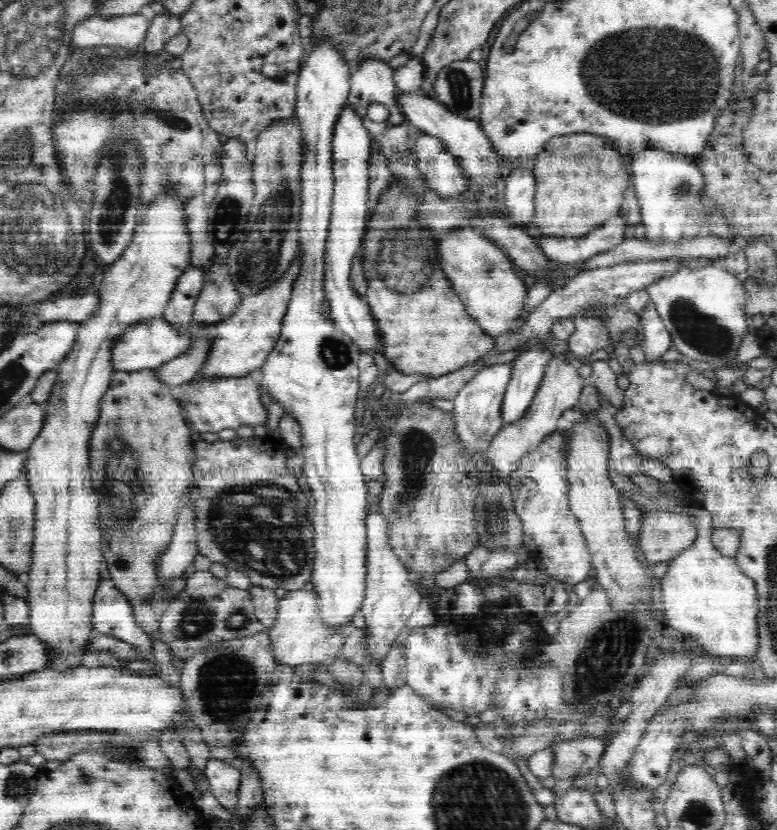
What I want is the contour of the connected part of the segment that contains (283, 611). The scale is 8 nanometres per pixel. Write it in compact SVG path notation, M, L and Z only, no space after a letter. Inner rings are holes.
M294 590L288 592L279 600L275 610L275 621L267 628L271 656L277 664L298 666L308 663L329 663L331 658L339 658L346 640L347 624L340 626L340 630L331 630L321 624L318 614L318 603L314 591Z

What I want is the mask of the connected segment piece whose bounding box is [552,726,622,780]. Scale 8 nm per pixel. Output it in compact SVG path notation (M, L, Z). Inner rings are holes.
M606 726L606 731L597 738L585 738L577 743L568 742L560 745L554 752L554 764L552 776L559 779L574 779L577 776L585 775L594 767L598 767L601 756L609 747L610 742L617 736L622 727L611 736L607 734L610 726ZM608 738L611 738L608 741Z

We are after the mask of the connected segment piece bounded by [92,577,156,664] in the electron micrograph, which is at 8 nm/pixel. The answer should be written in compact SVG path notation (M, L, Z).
M111 577L101 579L94 598L93 632L127 642L137 650L139 660L154 664L156 659L152 653L152 641L136 622L132 610Z

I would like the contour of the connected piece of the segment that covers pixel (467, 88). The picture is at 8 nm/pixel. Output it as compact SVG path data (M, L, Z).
M469 59L451 62L448 66L442 68L434 82L436 82L436 86L434 86L432 96L448 106L450 111L458 112L458 115L465 116L466 119L478 121L485 83L485 73L478 62Z

